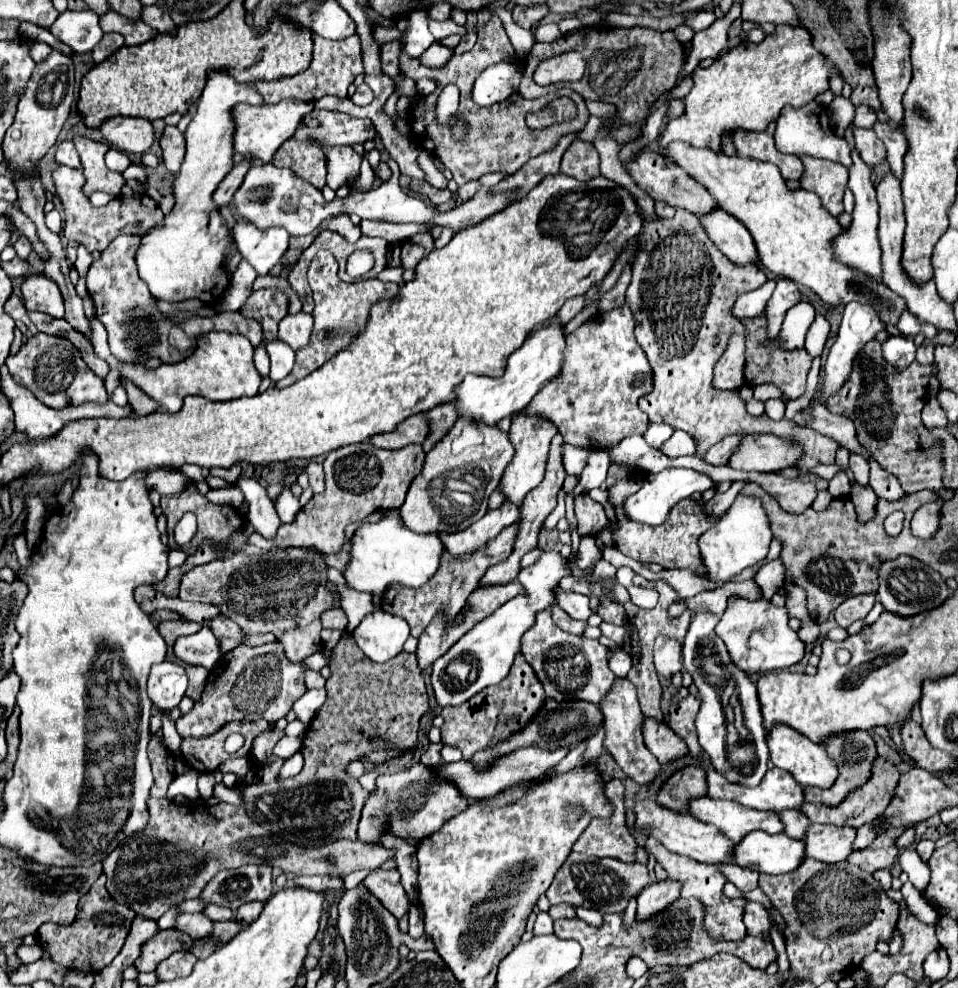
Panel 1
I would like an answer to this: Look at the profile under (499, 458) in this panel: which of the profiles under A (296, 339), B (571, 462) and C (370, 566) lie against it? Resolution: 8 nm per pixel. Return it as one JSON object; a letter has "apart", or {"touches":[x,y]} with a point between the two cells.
{"A":"apart","B":"apart","C":{"touches":[412,530]}}

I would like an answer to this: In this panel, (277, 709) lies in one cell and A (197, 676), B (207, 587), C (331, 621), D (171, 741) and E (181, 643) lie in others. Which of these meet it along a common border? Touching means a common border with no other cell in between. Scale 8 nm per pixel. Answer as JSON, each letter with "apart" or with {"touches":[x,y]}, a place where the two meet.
{"A":{"touches":[204,686]},"B":{"touches":[288,656]},"C":"apart","D":{"touches":[178,731]},"E":{"touches":[215,663]}}

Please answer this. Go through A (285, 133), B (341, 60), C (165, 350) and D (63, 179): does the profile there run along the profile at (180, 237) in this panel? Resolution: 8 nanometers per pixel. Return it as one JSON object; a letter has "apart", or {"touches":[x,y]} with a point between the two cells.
{"A":{"touches":[233,121]},"B":{"touches":[260,94]},"C":{"touches":[140,276]},"D":{"touches":[153,227]}}

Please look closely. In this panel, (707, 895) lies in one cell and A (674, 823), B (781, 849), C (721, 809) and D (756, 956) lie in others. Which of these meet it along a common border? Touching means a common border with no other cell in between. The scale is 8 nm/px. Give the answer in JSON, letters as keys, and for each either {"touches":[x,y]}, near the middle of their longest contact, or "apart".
{"A":{"touches":[679,853]},"B":"apart","C":"apart","D":{"touches":[735,940]}}

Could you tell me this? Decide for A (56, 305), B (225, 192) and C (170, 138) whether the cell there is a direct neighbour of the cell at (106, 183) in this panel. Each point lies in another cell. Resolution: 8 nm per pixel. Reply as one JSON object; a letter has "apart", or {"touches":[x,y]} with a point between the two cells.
{"A":"apart","B":"apart","C":"apart"}

